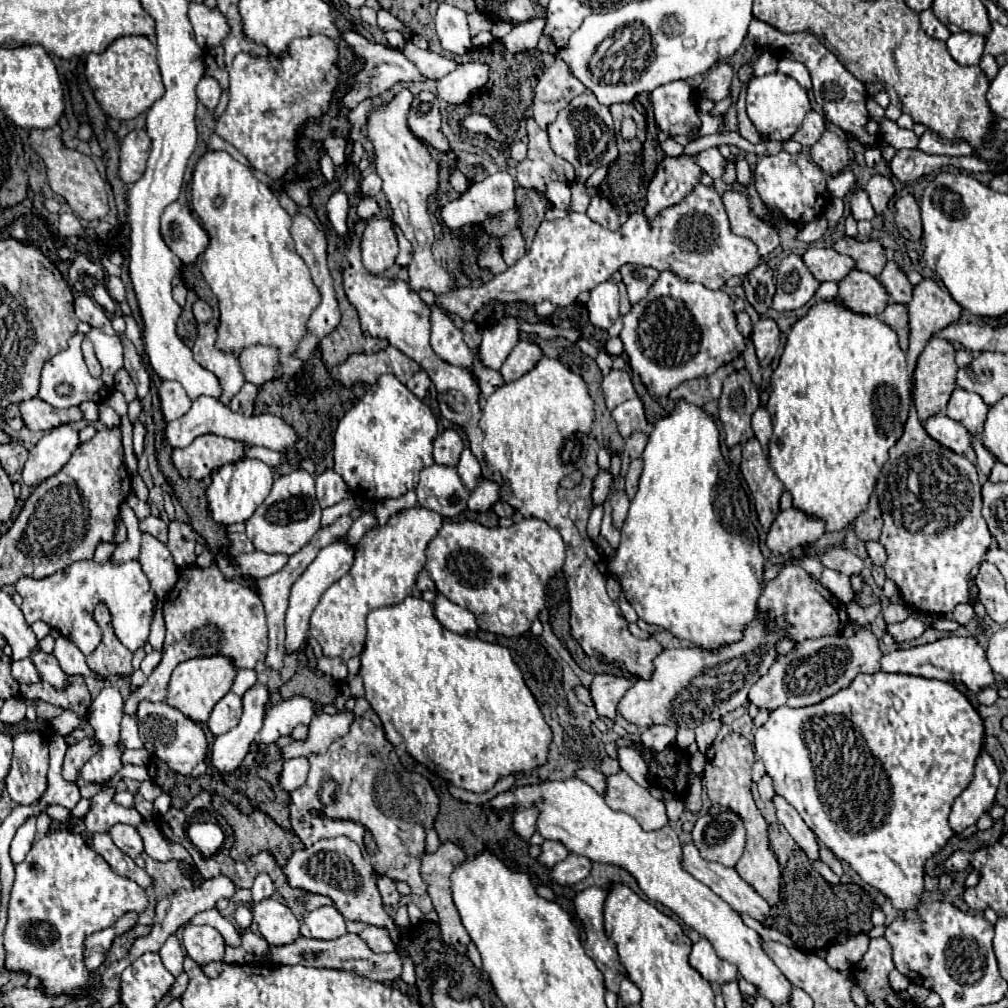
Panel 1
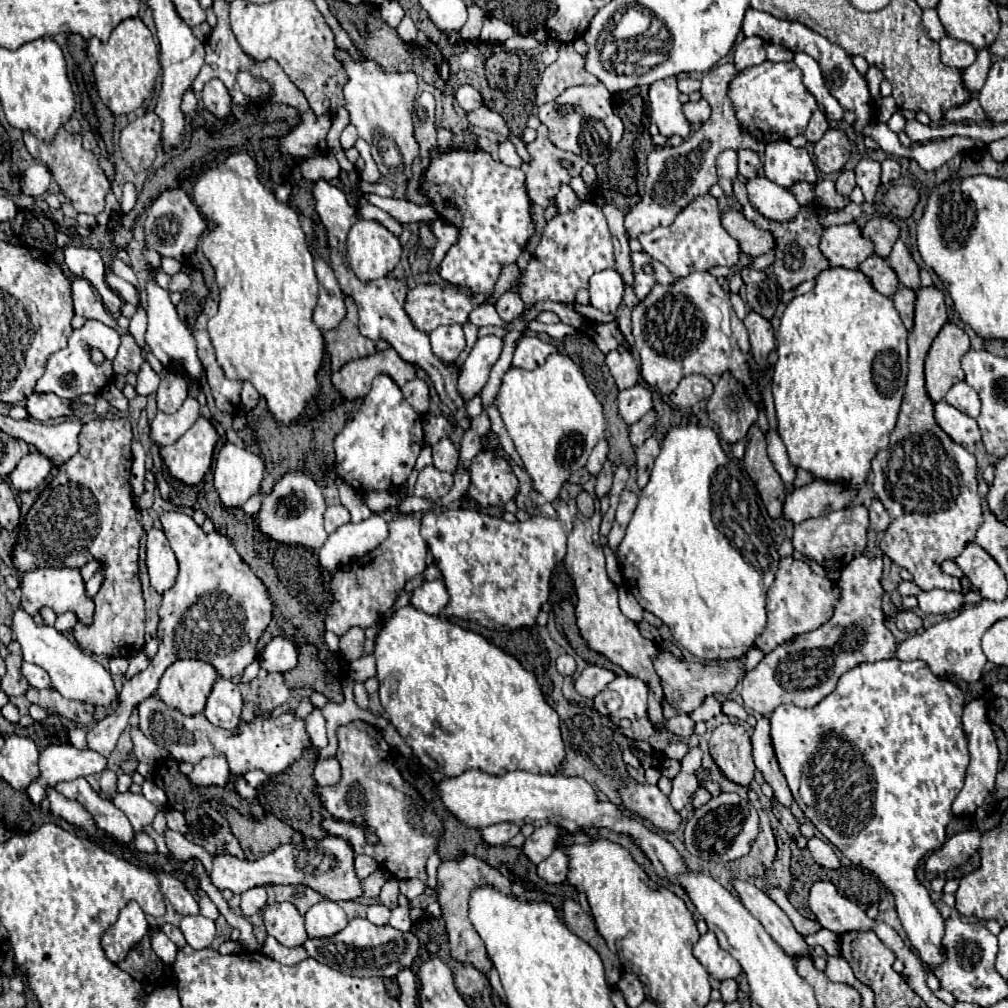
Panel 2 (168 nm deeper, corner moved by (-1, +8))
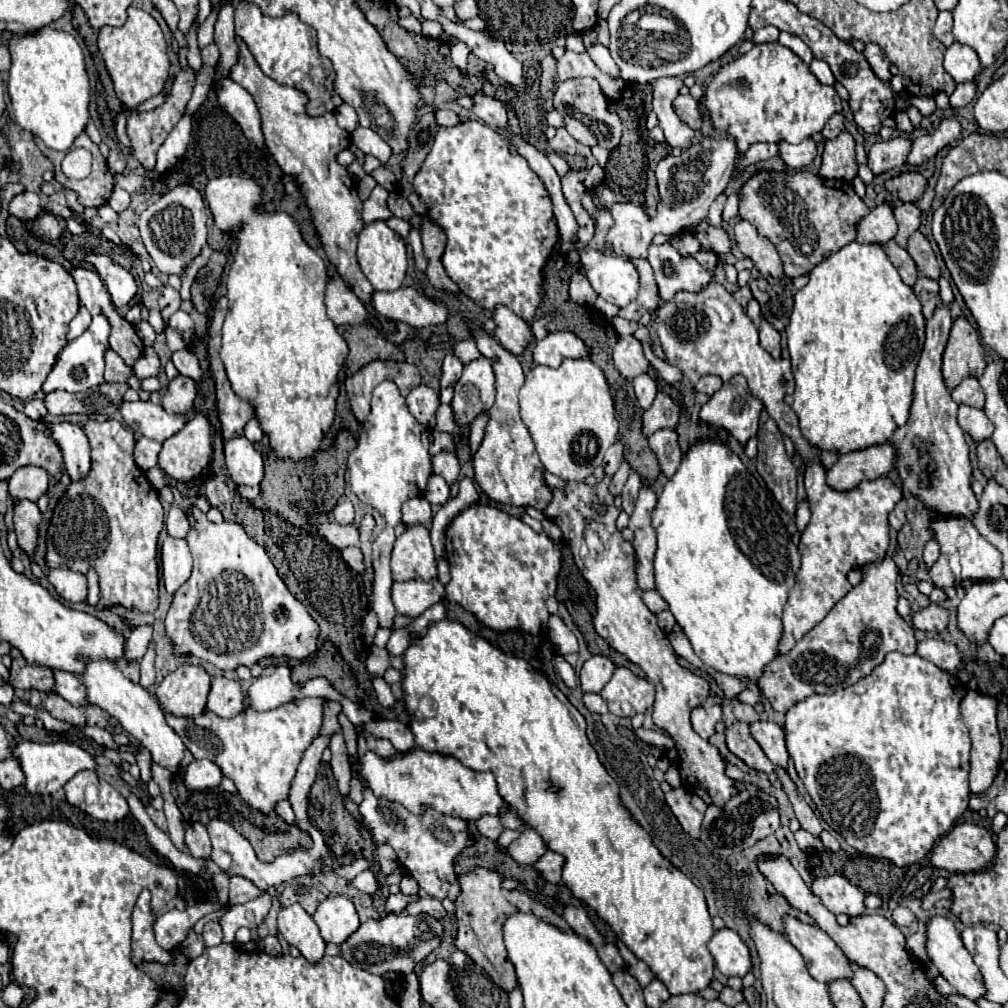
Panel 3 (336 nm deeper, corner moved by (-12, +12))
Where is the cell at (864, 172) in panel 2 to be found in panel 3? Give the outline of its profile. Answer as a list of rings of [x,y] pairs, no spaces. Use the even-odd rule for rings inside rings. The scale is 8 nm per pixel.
[[[897,137],[897,139],[889,139],[889,141],[879,141],[871,147],[869,151],[869,169],[873,171],[873,175],[885,173],[889,169],[901,167],[907,159],[907,153],[911,149],[911,141],[907,137]]]

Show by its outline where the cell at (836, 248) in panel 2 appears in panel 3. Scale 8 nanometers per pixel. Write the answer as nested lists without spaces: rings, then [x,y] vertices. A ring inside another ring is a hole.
[[[879,205],[857,223],[855,241],[863,243],[863,245],[867,245],[867,243],[885,245],[887,241],[891,241],[895,237],[895,231],[897,231],[897,223],[895,223],[891,207]]]

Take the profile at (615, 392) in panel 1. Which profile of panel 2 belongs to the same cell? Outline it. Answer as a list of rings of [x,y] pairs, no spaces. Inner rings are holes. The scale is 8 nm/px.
[[[610,351],[606,355],[606,365],[608,365],[612,377],[616,379],[616,385],[618,385],[620,391],[636,385],[638,377],[640,377],[640,369],[638,369],[638,363],[634,361],[634,357],[628,351],[624,351],[624,353]]]

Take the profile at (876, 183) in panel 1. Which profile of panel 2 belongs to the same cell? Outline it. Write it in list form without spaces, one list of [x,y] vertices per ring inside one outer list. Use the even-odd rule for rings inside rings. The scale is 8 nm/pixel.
[[[886,159],[882,163],[882,183],[890,183],[890,181],[898,179],[900,177],[900,171],[902,171],[900,163],[896,163],[894,159]]]

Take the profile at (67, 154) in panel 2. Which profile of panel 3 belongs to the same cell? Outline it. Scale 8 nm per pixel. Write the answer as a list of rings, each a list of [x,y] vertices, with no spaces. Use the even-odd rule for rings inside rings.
[[[81,133],[81,135],[75,139],[75,143],[73,143],[73,147],[85,147],[85,149],[89,149],[89,151],[93,153],[93,169],[91,169],[89,177],[87,177],[87,179],[81,179],[81,181],[71,181],[71,179],[67,179],[67,177],[63,175],[63,171],[61,171],[61,161],[63,161],[63,157],[65,157],[65,151],[55,151],[55,149],[45,147],[45,143],[43,143],[39,137],[35,137],[35,143],[37,143],[37,147],[41,149],[41,153],[43,153],[47,159],[53,161],[55,179],[57,179],[63,187],[73,189],[73,191],[79,195],[79,203],[81,203],[83,207],[101,207],[101,205],[105,205],[105,203],[109,201],[111,191],[113,191],[113,175],[109,173],[107,161],[105,161],[105,157],[101,155],[99,147],[89,139],[87,133]]]

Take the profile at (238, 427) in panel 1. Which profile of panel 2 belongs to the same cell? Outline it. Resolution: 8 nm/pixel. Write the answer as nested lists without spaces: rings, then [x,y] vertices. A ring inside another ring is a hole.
[[[188,397],[176,413],[172,413],[172,415],[166,415],[160,411],[156,413],[156,417],[150,423],[150,439],[160,447],[170,445],[178,437],[182,437],[198,417],[200,417],[198,401]]]

